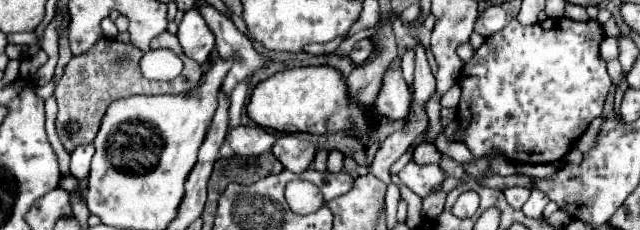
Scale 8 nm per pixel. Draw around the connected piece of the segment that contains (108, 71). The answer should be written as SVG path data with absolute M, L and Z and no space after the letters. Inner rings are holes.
M163 32L151 42L151 46L169 48L183 60L183 72L175 80L153 82L153 80L143 78L139 72L139 58L143 56L143 52L139 48L135 48L133 44L123 44L123 42L111 40L111 38L99 38L97 44L91 48L91 52L85 52L83 56L73 56L67 62L65 74L55 88L55 98L57 98L57 106L59 106L55 128L57 128L57 134L67 152L73 152L81 144L93 144L93 138L97 136L97 130L99 130L101 116L105 114L105 110L109 108L111 102L115 102L119 98L133 96L133 94L183 94L185 90L189 90L197 84L203 70L195 60L191 60L183 54L177 36ZM121 54L127 54L129 60L119 66L113 62L113 58L121 56Z

